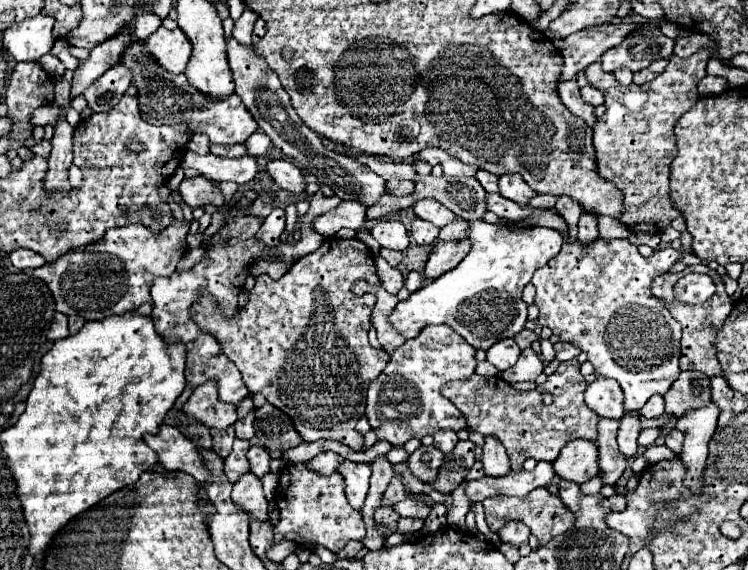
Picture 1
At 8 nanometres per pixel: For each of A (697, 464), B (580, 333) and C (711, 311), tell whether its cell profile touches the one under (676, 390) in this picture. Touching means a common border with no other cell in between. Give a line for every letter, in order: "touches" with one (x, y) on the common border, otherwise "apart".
A: touches (693, 408)
B: touches (672, 383)
C: touches (696, 370)

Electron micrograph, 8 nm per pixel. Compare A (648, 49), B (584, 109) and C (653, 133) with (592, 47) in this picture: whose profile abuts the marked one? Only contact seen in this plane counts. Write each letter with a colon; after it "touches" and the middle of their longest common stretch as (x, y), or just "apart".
A: touches (620, 42)
B: touches (566, 80)
C: touches (591, 63)

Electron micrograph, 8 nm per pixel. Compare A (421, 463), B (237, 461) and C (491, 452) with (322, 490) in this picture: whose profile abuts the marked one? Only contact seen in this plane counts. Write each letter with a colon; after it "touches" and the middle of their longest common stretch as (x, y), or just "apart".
A: apart
B: apart
C: apart

